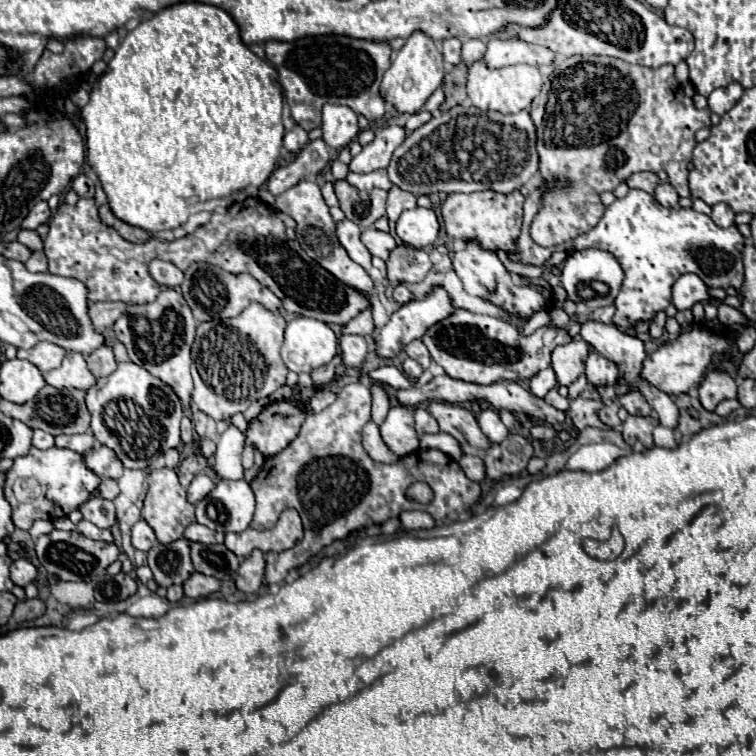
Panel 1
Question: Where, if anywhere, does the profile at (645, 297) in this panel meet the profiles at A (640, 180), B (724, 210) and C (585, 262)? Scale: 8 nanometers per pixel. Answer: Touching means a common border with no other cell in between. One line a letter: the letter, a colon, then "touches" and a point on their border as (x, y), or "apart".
A: touches (643, 190)
B: touches (719, 225)
C: touches (615, 259)

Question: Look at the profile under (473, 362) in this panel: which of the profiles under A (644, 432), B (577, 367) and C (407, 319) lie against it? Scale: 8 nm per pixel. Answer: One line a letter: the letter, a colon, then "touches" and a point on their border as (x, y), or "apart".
A: apart
B: touches (554, 349)
C: touches (437, 322)

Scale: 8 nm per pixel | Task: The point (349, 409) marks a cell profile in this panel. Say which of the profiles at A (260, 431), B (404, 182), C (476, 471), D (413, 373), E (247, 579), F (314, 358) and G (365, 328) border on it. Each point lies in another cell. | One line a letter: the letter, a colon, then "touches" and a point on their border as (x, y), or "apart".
A: touches (290, 441)
B: apart
C: touches (465, 473)
D: apart
E: touches (264, 569)
F: apart
G: apart

